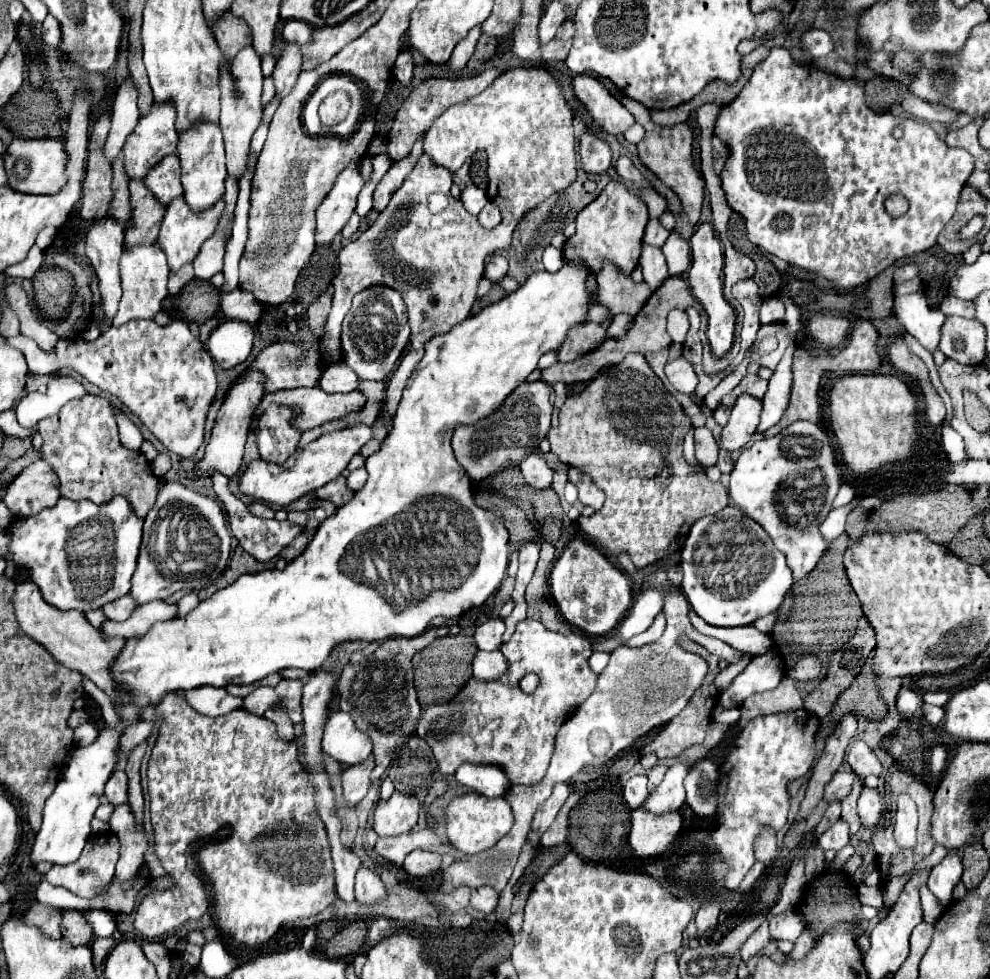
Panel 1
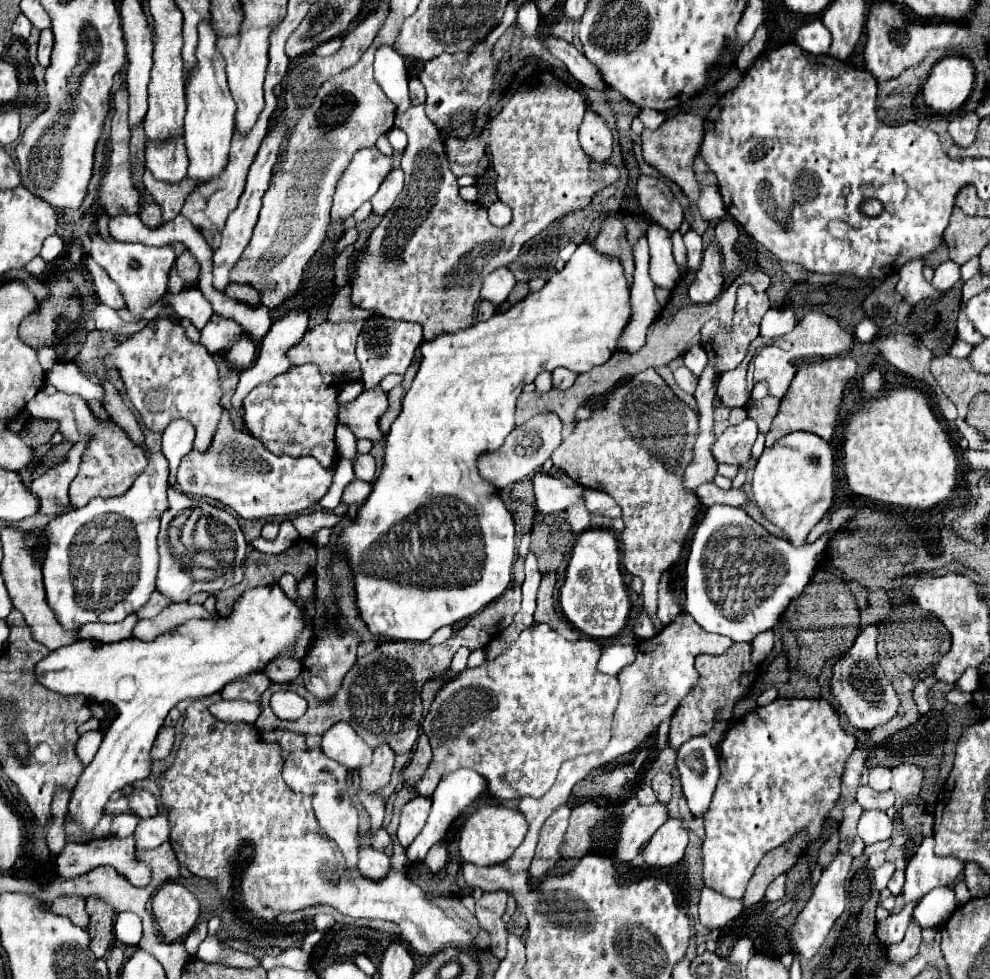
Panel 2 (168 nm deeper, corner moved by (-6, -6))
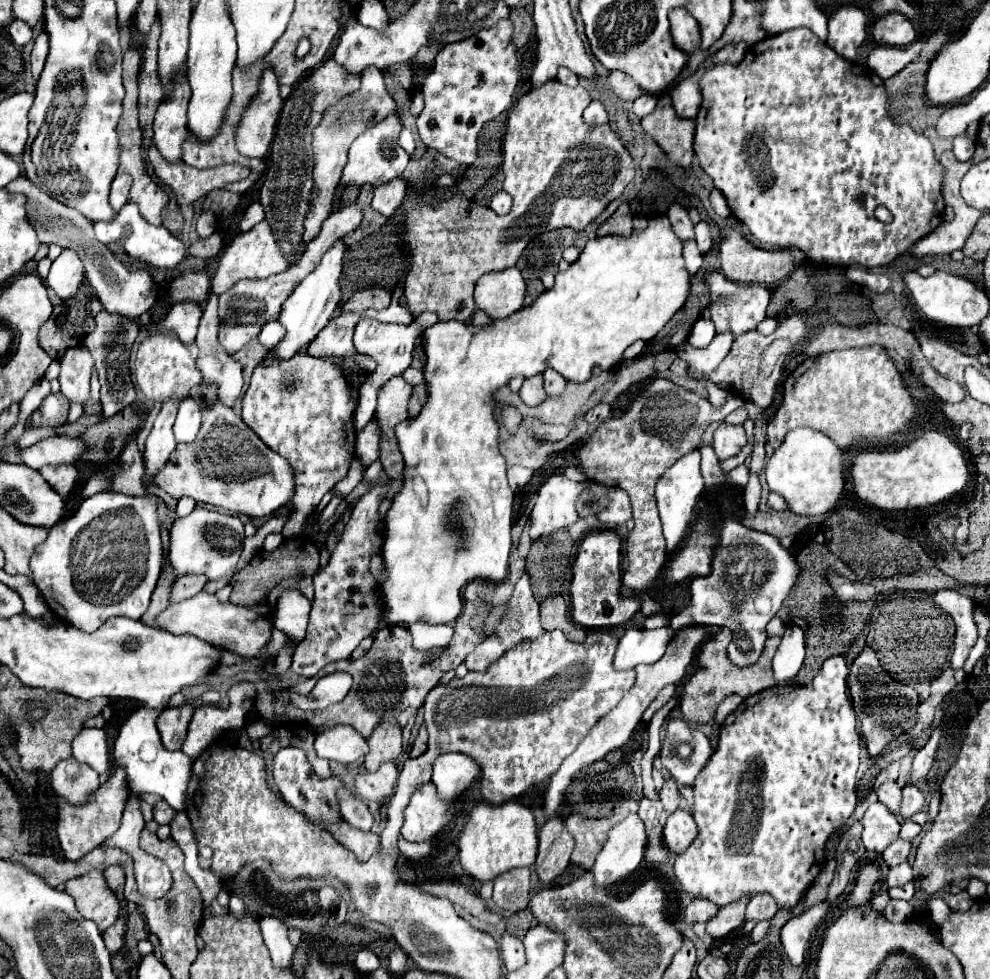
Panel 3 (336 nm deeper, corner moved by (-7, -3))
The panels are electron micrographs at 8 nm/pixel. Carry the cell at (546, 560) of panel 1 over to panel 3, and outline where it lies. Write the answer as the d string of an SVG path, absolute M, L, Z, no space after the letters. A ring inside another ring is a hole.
M560 595L550 597L548 601L544 601L540 605L540 623L546 631L554 631L554 629L562 629L564 635L570 641L584 641L586 639L586 631L584 627L576 625L570 617L570 609L564 603L564 599Z

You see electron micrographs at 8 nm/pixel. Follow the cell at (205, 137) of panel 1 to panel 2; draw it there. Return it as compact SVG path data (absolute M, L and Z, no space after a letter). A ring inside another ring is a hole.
M203 22L199 26L199 46L197 46L197 68L189 76L185 84L185 96L187 96L187 112L185 112L185 146L189 156L189 178L199 180L201 184L211 182L229 160L229 144L233 136L233 114L235 114L235 102L231 98L231 92L227 88L225 70L223 70L223 58L219 56L215 48L217 36L209 22Z

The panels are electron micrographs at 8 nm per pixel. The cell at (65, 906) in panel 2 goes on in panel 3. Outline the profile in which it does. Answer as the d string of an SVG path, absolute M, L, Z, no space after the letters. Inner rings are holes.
M104 871L86 873L84 877L68 881L66 891L74 897L82 917L94 921L100 931L114 925L120 917L120 899L108 889Z

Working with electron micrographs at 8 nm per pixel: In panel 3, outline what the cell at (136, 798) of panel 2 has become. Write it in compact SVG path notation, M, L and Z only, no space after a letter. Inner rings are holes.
M160 801L156 807L154 807L154 819L160 823L160 825L168 825L172 823L172 817L176 815L176 811L166 803L166 801Z

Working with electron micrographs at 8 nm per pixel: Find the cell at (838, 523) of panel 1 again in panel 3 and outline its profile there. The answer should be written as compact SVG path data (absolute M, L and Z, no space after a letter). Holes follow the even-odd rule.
M726 519L720 529L720 543L714 549L712 573L706 577L696 577L692 581L692 599L690 599L688 607L672 619L672 629L682 629L682 627L688 627L690 623L728 627L728 629L732 629L732 635L734 635L732 643L728 645L728 659L736 667L754 665L758 661L760 653L764 651L764 643L768 639L766 625L782 607L782 601L788 597L790 589L794 587L798 573L800 573L800 567L798 567L796 559L788 553L788 549L778 547L776 537L752 531L736 519Z

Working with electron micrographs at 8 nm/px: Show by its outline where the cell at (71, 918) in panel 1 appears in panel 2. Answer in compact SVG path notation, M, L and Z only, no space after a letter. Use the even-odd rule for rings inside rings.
M89 898L87 900L87 914L91 924L87 926L87 932L91 936L89 948L93 950L95 956L103 958L105 952L113 946L115 936L113 936L113 910L99 898Z

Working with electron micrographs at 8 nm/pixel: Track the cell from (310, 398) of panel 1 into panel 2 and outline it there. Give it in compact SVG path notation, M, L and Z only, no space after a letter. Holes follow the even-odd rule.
M379 388L365 390L361 392L355 400L351 400L345 406L339 406L337 412L337 422L345 424L355 438L367 438L371 442L381 440L379 432L379 418L387 410L387 394L381 392Z

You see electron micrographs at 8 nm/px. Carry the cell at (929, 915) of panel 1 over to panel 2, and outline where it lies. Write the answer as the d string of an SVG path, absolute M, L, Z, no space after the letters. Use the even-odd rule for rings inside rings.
M933 838L923 840L917 854L909 860L902 896L905 904L923 898L932 889L955 884L963 862L953 858L939 858L933 852Z

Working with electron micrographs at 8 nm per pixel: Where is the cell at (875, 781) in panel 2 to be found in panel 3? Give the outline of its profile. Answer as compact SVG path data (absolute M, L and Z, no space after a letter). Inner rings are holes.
M888 781L888 783L884 783L884 785L882 785L882 787L876 791L876 795L878 795L880 803L884 803L884 805L890 809L890 813L894 813L896 817L900 815L898 811L900 811L902 791L900 791L900 787L898 787L894 781Z

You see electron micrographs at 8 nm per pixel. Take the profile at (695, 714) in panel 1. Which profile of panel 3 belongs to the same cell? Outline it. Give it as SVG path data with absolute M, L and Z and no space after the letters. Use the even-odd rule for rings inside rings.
M720 629L720 633L712 639L708 639L700 649L698 649L698 655L696 655L696 661L694 661L694 671L692 675L688 677L684 689L682 689L682 697L680 697L680 709L682 709L682 717L692 723L692 725L698 725L698 723L710 723L714 719L714 711L718 707L718 703L732 695L732 693L738 693L740 697L750 697L754 693L760 693L772 685L776 685L774 681L774 673L772 673L772 657L782 641L782 637L770 637L770 643L766 643L766 649L762 653L762 657L758 659L756 665L752 667L736 667L728 661L728 655L726 655L726 647L728 643L732 641L732 631L730 629Z

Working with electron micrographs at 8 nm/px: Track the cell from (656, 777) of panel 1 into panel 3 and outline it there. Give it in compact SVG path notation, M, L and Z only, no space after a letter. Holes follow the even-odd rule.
M668 779L660 791L660 801L664 805L664 813L670 815L672 811L678 809L680 805L680 793L678 793L678 787L674 783L674 779Z

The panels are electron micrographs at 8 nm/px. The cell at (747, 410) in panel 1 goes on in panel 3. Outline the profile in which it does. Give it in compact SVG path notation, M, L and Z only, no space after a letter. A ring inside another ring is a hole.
M720 423L720 427L714 431L712 447L714 447L720 461L738 455L744 445L746 445L746 433L744 433L742 425Z

